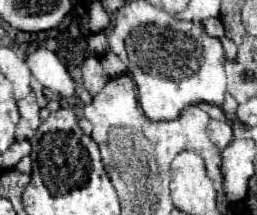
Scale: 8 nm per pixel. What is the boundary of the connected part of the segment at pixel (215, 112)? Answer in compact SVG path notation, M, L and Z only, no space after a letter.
M201 102L201 104L197 104L201 110L205 110L211 118L215 118L215 120L223 120L223 122L227 122L227 124L231 124L233 126L233 120L221 110L221 106L215 106L215 104L205 104L205 102Z

